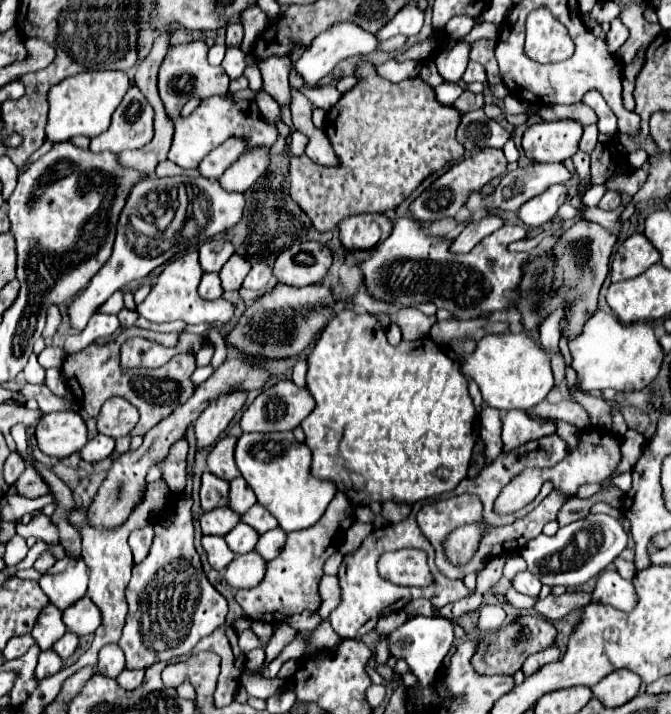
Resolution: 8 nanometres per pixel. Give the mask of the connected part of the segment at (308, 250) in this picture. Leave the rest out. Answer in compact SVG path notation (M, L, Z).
M302 242L278 254L274 264L274 278L280 284L302 288L322 282L330 264L330 248L320 242Z

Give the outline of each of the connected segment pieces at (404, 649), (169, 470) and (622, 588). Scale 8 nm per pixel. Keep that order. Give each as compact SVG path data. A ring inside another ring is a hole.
M414 616L412 620L404 622L400 628L390 632L386 636L388 646L390 646L390 656L396 660L404 660L410 670L416 672L416 676L422 680L422 688L430 684L430 680L436 678L436 672L448 654L454 634L452 634L452 622L446 618L436 618L436 616Z
M180 438L178 442L174 442L174 446L170 446L168 456L156 464L162 470L162 480L170 486L170 490L184 490L186 486L184 478L186 456L188 456L188 442Z
M604 570L596 580L592 600L612 604L620 610L632 610L636 602L636 594L632 582L624 580L616 570Z

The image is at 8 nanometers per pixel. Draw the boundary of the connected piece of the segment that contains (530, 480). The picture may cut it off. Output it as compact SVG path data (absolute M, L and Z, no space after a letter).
M526 468L524 474L518 474L508 486L504 486L504 490L500 492L500 496L494 502L494 512L496 514L512 514L520 508L524 508L526 504L530 504L542 484L544 484L544 472L548 468Z

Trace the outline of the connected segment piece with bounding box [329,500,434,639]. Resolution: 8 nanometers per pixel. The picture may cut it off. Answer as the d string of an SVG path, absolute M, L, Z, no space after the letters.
M426 500L416 502L412 505L412 512L410 512L408 518L404 518L398 524L390 524L390 526L380 528L380 530L374 530L368 538L362 540L362 544L356 552L344 556L342 566L338 570L340 588L342 588L340 604L329 615L332 628L341 638L354 639L372 632L376 628L376 622L380 620L382 612L384 614L396 612L396 610L402 608L402 604L406 606L416 596L414 588L402 588L402 586L396 586L396 584L384 580L378 574L376 562L384 552L400 550L400 548L420 548L426 554L434 554L432 546L428 546L428 540L420 534L420 528L418 528L416 521L416 514L426 502Z

